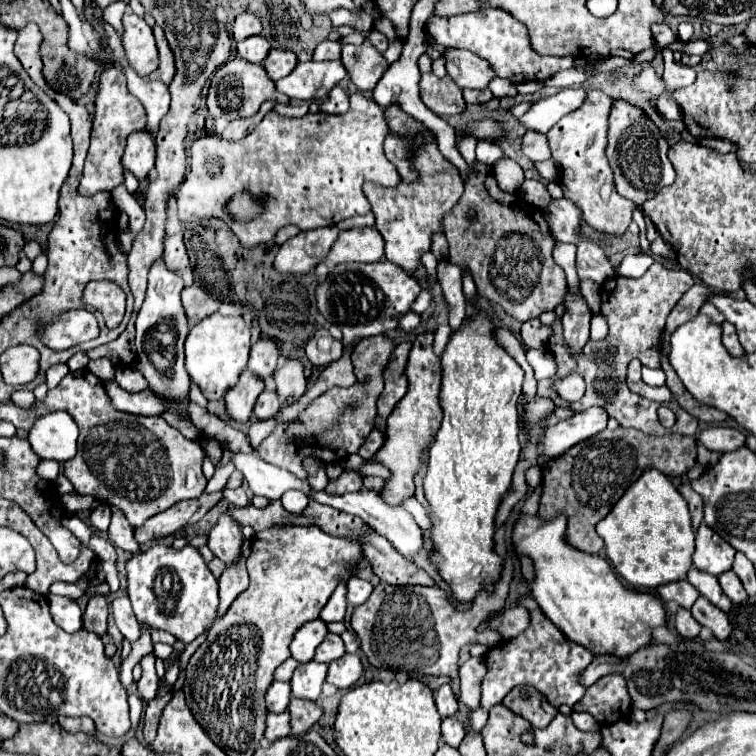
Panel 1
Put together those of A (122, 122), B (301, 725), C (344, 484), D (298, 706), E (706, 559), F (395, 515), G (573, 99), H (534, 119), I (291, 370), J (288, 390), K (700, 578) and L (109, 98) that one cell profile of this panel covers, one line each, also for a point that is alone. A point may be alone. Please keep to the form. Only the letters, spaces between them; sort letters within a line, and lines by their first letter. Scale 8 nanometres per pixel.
A L
B D
C
E
F
G H
I J
K

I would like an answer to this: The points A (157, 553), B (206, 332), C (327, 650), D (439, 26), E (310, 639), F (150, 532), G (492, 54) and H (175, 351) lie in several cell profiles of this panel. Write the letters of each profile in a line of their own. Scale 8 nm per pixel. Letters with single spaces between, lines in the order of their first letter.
A
B
C
D G
E
F
H

